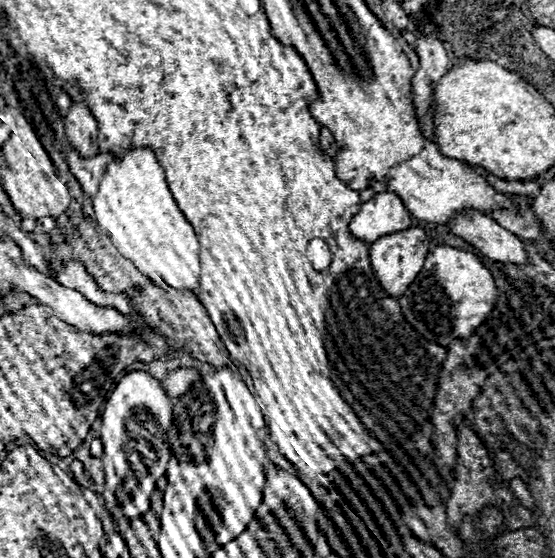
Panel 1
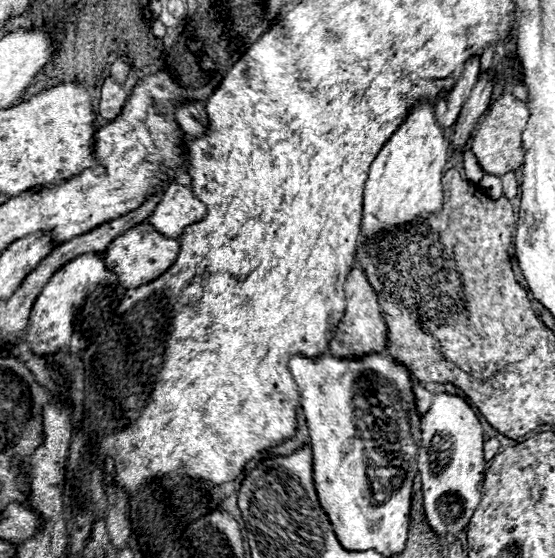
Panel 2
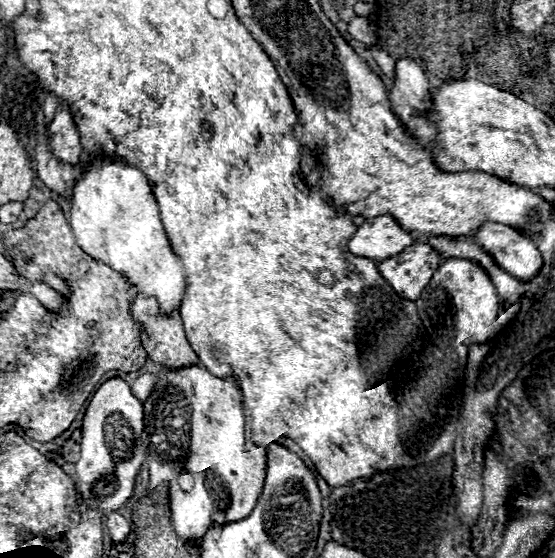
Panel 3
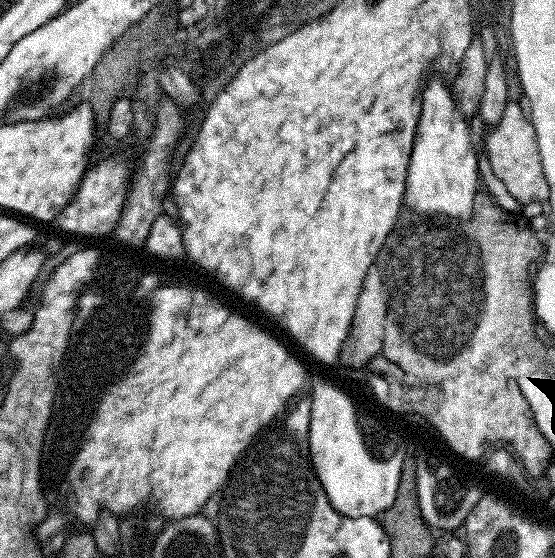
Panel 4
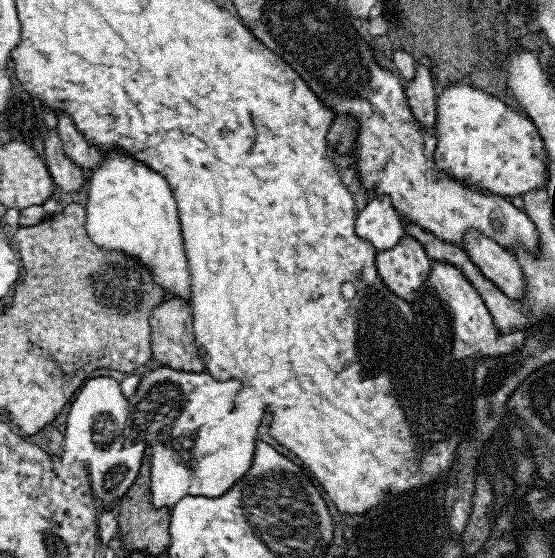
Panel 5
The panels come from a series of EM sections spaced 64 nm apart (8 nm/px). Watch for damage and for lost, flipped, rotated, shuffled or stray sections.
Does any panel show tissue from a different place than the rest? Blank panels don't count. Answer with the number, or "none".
none

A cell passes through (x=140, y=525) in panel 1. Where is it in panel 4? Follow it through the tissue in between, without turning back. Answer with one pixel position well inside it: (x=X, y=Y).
(x=410, y=544)

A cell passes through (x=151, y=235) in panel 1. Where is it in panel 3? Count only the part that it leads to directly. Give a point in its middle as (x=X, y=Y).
(x=116, y=227)

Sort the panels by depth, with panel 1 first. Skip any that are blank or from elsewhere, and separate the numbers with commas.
1, 3, 5, 2, 4

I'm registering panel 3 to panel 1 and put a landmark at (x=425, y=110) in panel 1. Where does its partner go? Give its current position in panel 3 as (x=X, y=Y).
(x=406, y=127)

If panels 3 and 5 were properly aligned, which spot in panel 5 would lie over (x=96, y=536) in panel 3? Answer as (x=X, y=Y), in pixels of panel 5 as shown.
(x=89, y=534)

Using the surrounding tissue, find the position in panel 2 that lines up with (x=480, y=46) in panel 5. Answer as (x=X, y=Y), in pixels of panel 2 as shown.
(x=56, y=38)

